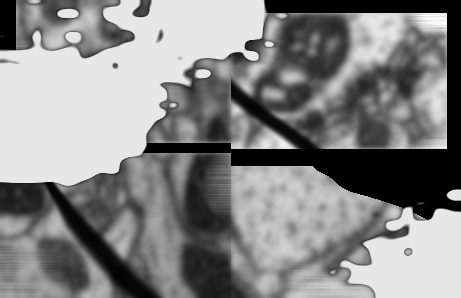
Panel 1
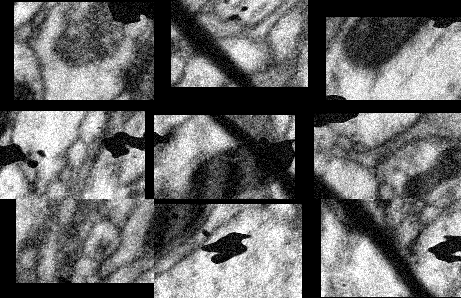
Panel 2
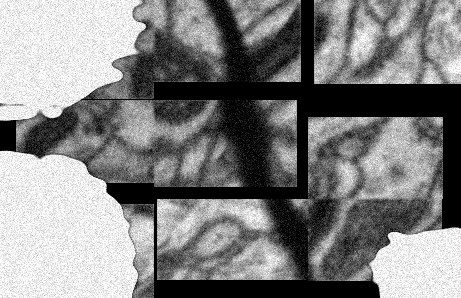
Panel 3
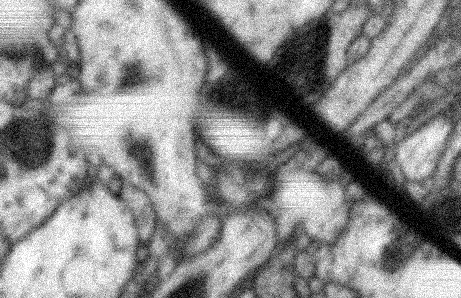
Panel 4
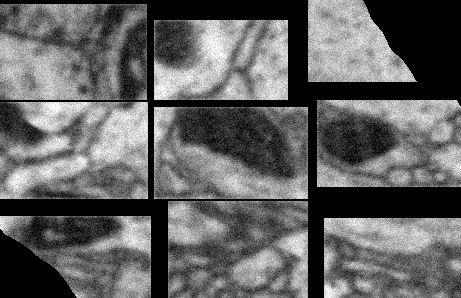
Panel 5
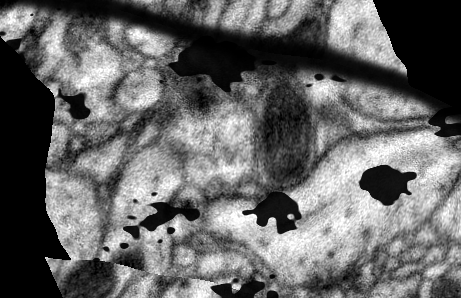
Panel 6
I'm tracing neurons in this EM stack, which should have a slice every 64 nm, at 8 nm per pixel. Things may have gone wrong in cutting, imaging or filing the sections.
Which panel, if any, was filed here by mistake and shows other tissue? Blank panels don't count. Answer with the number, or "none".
none

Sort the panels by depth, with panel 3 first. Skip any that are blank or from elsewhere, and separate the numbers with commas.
3, 2, 1, 5, 4, 6

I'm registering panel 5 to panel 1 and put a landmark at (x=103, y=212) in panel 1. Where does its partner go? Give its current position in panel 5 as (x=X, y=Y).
(x=357, y=272)

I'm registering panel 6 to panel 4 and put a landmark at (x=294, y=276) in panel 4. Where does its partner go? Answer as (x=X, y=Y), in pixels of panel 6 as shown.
(x=99, y=142)

